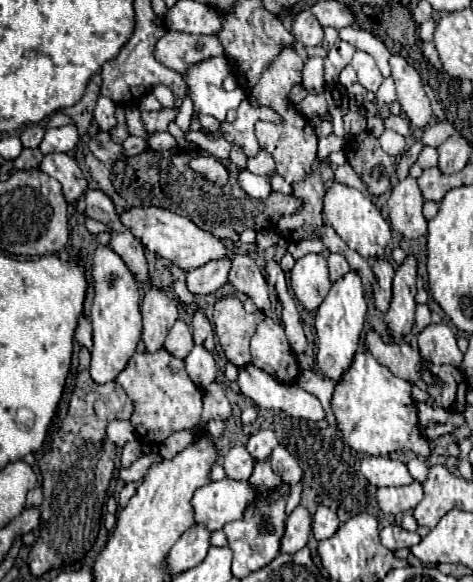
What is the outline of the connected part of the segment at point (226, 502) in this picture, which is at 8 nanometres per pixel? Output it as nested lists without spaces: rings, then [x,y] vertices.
[[[223,478],[219,482],[209,482],[201,486],[193,494],[191,506],[195,522],[205,524],[205,528],[213,532],[221,530],[233,520],[241,520],[245,508],[259,498],[261,494],[253,484]]]

